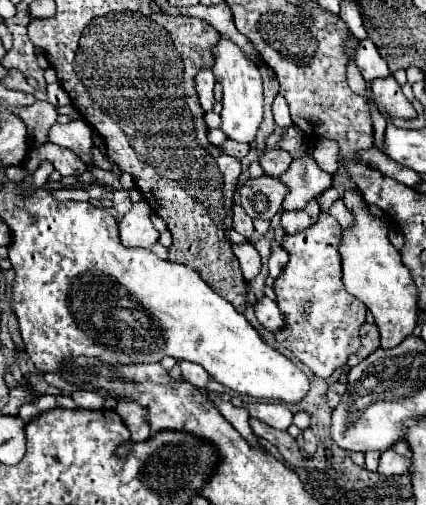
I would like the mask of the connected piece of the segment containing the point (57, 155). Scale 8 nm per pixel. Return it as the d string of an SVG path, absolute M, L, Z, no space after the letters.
M52 143L40 145L32 153L29 150L25 158L25 167L32 174L42 161L50 161L60 175L80 177L82 173L88 171L84 161L80 161L80 157L76 157L76 153L72 153L70 149L64 149L60 145L52 145Z

